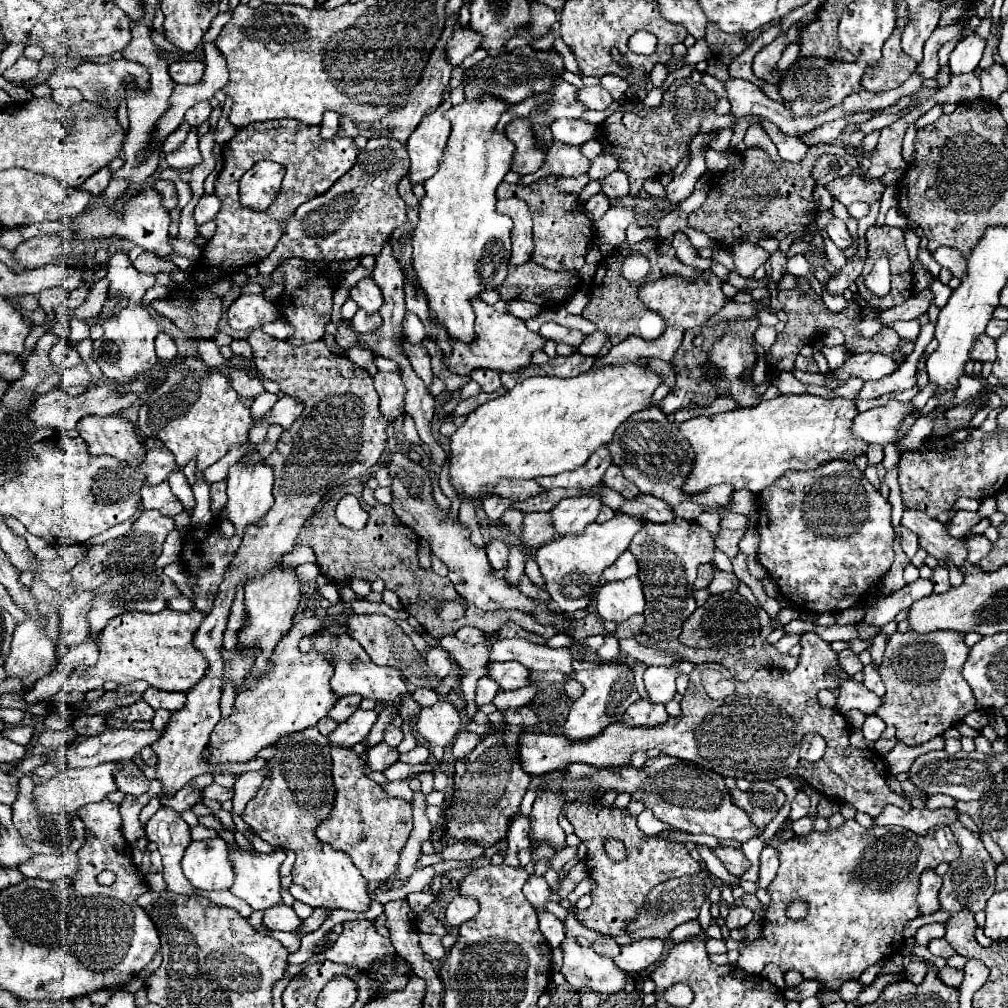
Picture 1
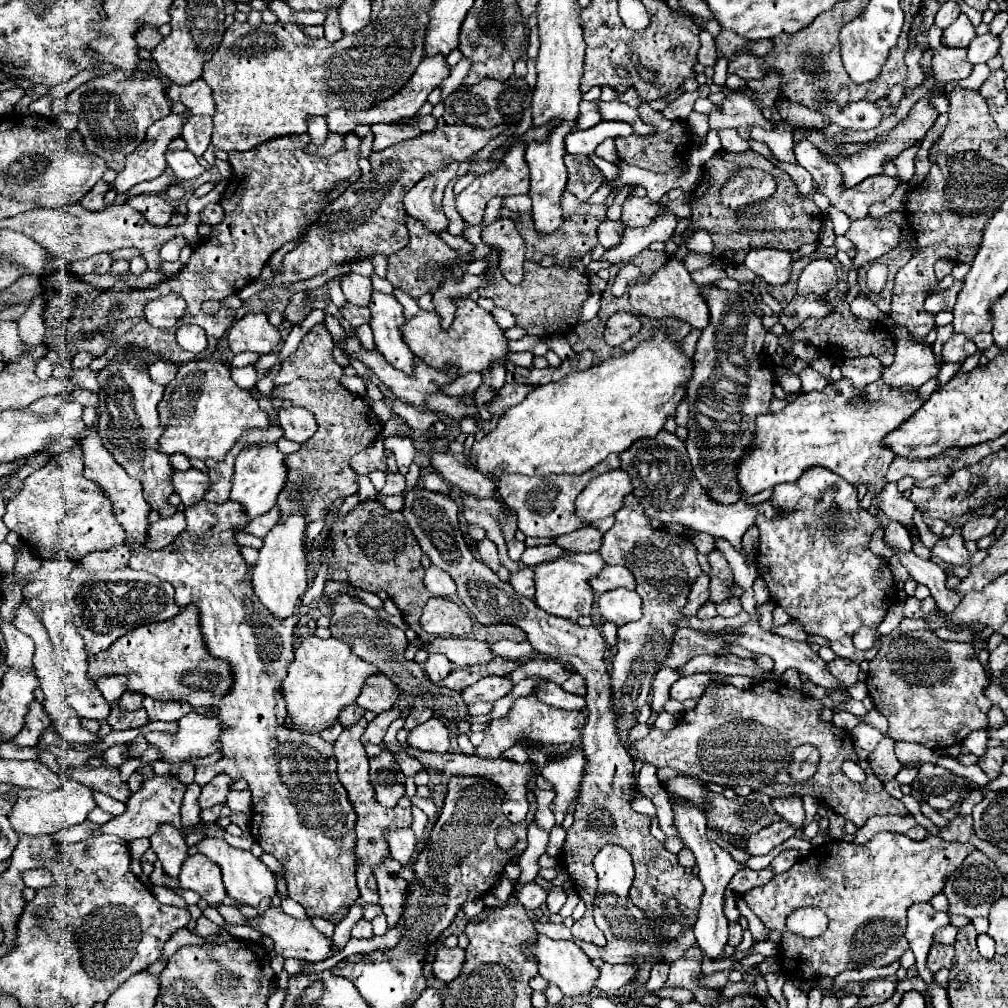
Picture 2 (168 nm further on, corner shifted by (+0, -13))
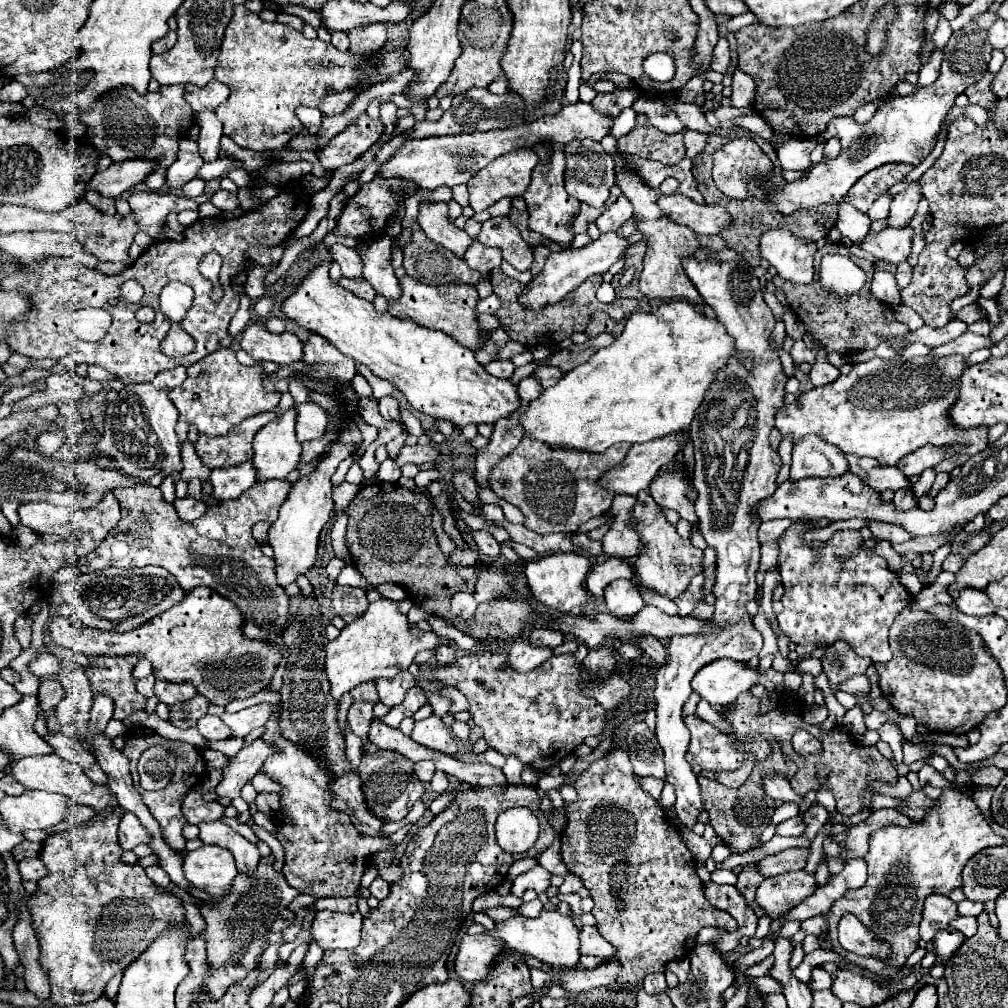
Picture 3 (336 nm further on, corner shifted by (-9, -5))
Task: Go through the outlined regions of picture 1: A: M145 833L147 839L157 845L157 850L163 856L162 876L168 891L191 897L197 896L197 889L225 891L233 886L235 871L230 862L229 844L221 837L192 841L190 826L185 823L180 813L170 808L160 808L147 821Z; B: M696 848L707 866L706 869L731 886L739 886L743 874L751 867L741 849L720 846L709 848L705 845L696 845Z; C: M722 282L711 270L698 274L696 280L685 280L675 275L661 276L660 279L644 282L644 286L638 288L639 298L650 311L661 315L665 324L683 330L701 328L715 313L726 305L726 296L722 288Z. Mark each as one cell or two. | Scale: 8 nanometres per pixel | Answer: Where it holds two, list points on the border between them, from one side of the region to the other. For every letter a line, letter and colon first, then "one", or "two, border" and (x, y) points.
A: two, border (191, 839), (181, 859), (181, 870), (186, 879), (196, 889)
B: two, border (711, 848), (710, 850), (720, 862), (734, 876), (740, 878)
C: one

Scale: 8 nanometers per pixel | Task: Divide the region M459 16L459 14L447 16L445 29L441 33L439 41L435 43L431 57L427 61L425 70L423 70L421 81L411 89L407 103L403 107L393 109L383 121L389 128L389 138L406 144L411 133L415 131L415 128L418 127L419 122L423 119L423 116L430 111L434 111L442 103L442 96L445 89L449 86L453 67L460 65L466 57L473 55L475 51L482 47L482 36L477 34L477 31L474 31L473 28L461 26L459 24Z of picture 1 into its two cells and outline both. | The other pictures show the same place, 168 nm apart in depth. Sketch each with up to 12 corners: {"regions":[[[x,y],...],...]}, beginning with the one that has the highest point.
{"regions":[[[447,16],[421,81],[383,121],[406,144],[423,116],[442,103],[453,66],[446,45],[459,24]],[[455,28],[446,45],[449,64],[460,65],[482,47],[473,28]]]}

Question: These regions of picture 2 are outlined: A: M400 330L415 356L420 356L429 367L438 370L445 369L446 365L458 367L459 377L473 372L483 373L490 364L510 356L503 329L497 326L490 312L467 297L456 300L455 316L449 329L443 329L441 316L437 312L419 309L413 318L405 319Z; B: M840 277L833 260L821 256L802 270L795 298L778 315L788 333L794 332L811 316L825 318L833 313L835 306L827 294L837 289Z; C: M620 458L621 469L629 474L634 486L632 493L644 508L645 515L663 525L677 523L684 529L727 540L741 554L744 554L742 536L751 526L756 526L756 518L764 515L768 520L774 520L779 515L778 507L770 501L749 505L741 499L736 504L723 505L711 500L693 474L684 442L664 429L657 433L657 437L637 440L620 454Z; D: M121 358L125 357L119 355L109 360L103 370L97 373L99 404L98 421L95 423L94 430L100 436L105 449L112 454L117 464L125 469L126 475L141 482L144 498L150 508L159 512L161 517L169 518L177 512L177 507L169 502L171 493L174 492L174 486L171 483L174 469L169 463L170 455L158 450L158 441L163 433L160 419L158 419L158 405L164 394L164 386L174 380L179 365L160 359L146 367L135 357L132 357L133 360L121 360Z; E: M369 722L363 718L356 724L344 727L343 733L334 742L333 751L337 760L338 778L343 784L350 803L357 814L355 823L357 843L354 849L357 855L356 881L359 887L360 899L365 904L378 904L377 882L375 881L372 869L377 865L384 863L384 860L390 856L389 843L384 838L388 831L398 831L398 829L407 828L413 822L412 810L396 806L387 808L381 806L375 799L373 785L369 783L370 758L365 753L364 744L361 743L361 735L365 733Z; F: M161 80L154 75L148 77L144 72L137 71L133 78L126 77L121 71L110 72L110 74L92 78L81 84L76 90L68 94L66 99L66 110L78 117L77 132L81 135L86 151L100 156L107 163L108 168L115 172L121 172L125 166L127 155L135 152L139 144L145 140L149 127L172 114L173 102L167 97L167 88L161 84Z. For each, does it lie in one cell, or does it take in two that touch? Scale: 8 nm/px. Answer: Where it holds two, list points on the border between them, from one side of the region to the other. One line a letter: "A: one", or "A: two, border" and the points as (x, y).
A: one
B: one
C: one
D: two, border (147, 367), (148, 376), (163, 386)
E: one
F: one

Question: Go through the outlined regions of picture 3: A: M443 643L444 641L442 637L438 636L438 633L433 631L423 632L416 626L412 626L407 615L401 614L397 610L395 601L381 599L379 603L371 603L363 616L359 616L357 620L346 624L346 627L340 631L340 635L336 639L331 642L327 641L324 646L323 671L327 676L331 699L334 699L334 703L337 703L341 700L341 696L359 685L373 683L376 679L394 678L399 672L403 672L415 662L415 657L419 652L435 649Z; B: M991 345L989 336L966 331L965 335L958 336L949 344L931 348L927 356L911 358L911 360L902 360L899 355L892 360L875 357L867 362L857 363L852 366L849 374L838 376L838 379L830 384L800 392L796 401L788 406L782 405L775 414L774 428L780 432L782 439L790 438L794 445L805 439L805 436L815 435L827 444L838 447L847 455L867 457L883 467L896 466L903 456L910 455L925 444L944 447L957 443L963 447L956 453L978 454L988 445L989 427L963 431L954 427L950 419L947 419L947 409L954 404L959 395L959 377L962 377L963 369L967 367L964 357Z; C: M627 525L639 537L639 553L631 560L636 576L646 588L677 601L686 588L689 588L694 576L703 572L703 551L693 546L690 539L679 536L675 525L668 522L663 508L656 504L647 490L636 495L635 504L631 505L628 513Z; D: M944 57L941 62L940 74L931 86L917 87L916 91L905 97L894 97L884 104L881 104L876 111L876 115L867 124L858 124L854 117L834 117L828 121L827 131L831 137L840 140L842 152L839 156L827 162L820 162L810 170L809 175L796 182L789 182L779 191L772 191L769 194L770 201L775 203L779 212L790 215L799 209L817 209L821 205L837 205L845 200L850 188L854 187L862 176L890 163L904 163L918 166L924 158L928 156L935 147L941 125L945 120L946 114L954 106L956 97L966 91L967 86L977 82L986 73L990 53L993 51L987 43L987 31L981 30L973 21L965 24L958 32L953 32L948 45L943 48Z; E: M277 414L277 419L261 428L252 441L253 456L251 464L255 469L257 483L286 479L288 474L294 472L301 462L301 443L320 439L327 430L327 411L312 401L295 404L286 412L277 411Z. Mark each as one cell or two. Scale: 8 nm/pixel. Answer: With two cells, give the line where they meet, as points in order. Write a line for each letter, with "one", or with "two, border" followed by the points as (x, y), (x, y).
A: one
B: two, border (929, 355), (935, 358), (945, 358), (958, 354), (963, 357)
C: one
D: one
E: two, border (293, 406), (295, 412), (295, 435), (301, 442)

